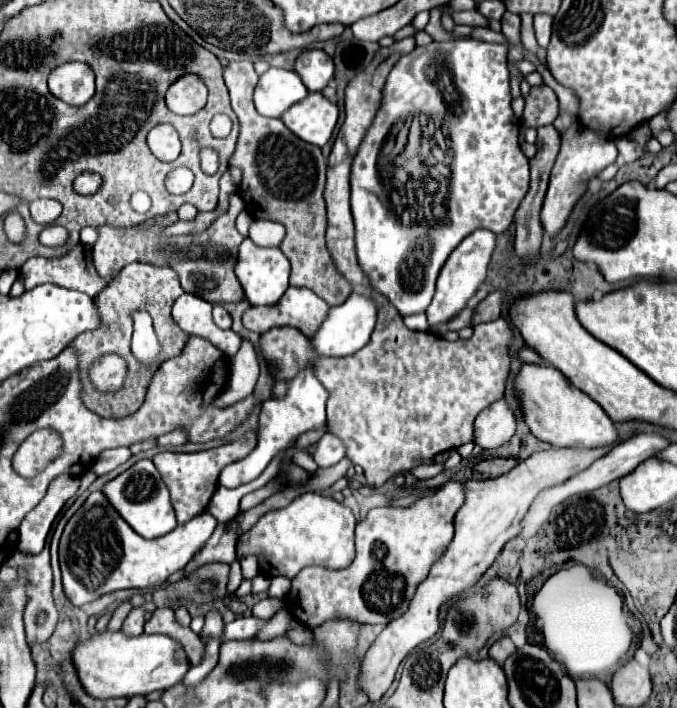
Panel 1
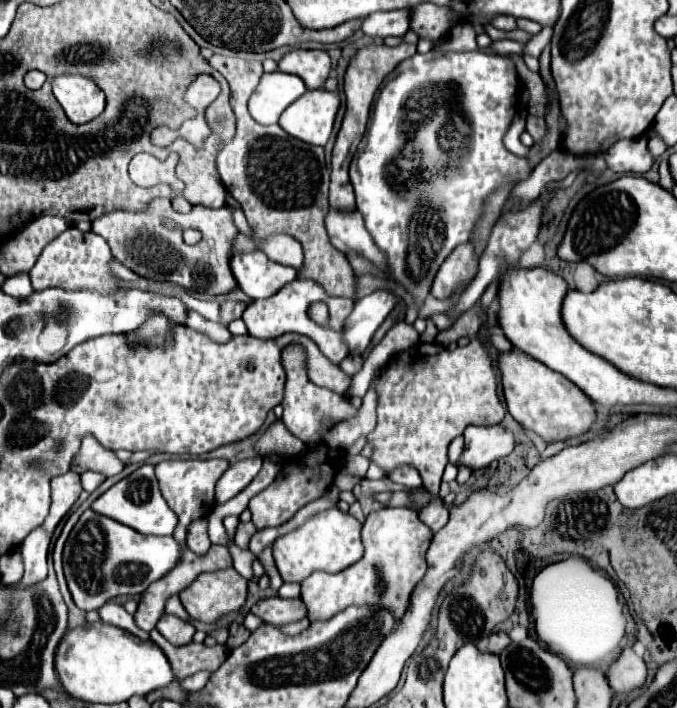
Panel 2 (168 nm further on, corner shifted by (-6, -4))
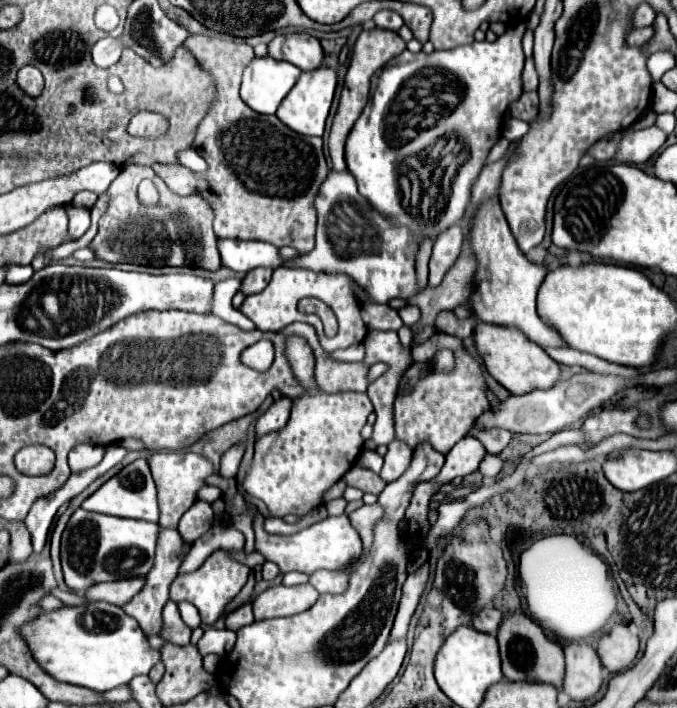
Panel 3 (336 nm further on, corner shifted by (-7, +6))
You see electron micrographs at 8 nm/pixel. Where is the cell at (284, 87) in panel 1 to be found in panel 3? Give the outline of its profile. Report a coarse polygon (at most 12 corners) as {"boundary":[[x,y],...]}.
{"boundary":[[270,56],[242,76],[240,96],[276,114],[302,70]]}

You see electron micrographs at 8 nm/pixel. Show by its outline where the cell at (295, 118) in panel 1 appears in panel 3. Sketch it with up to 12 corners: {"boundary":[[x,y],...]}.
{"boundary":[[332,68],[304,72],[276,116],[322,136],[336,90]]}

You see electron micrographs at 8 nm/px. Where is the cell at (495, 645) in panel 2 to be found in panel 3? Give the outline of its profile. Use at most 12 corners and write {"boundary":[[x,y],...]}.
{"boundary":[[484,608],[474,628],[484,634],[498,634],[502,612]]}

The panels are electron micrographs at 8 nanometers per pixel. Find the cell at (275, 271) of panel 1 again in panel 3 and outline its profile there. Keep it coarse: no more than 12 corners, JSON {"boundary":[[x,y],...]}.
{"boundary":[[218,240],[222,264],[240,274],[284,264],[268,242]]}

